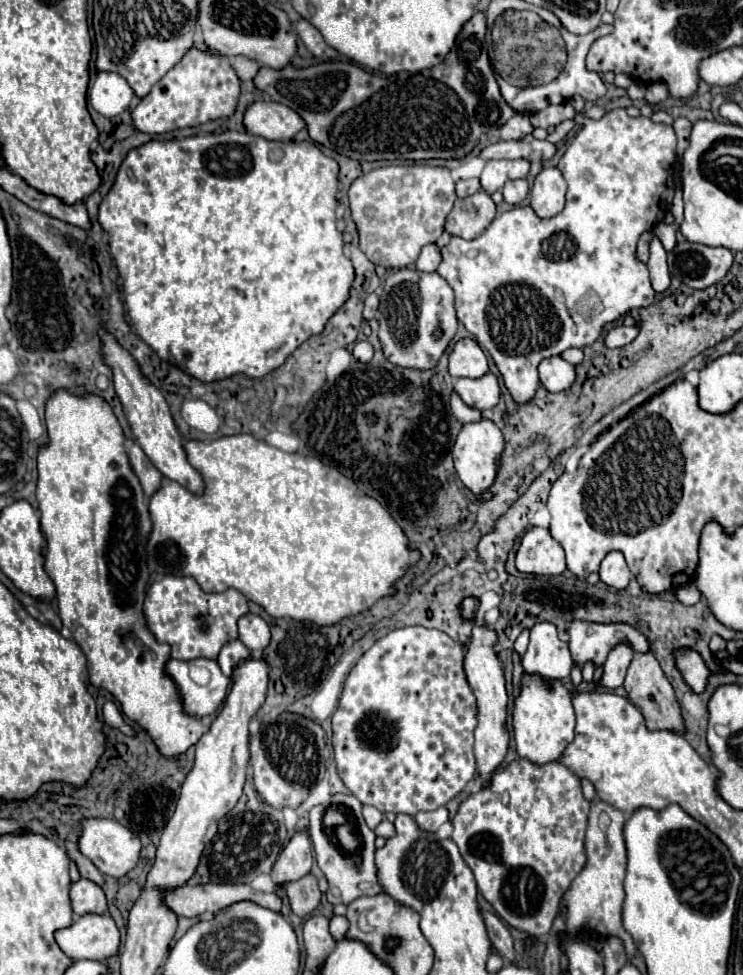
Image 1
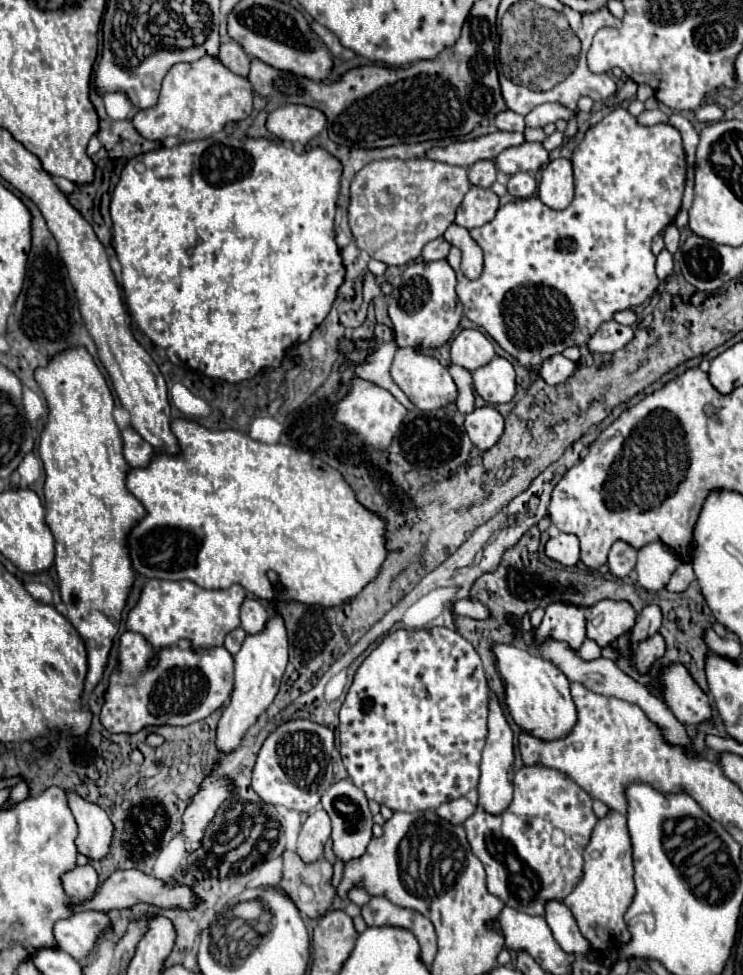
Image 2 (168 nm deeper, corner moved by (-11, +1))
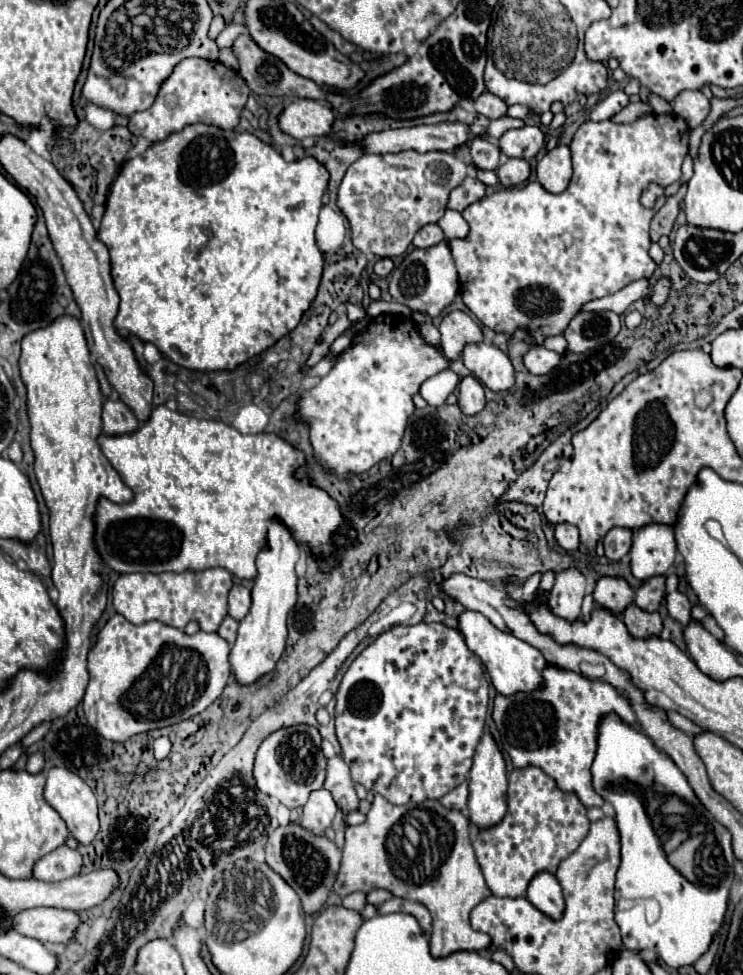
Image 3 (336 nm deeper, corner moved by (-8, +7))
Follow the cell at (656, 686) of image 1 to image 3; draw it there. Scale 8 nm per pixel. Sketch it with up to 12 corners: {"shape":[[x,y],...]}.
{"shape":[[634,602],[622,620],[634,638],[658,636],[662,618]]}

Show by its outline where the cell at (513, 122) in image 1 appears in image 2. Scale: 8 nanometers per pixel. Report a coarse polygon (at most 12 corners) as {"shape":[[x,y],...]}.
{"shape":[[511,110],[497,114],[495,124],[505,132],[525,132],[525,116]]}

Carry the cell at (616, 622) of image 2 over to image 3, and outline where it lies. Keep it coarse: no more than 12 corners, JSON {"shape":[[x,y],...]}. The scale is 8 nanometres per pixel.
{"shape":[[602,576],[594,588],[596,604],[622,614],[634,600],[624,578]]}

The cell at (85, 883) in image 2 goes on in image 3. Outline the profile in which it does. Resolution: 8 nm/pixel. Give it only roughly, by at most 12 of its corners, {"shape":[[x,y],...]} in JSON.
{"shape":[[64,844],[36,860],[32,878],[56,882],[80,874],[82,856]]}

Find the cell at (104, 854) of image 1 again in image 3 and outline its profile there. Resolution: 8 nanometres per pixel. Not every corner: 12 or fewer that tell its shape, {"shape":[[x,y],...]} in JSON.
{"shape":[[50,768],[44,798],[80,844],[98,834],[98,804],[80,776]]}

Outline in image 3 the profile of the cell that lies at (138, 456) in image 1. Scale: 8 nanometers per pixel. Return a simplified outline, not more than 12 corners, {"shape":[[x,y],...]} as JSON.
{"shape":[[104,400],[106,434],[134,432],[138,418],[122,400]]}

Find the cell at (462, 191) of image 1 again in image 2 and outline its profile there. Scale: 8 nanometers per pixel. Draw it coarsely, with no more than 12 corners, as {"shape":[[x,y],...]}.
{"shape":[[491,160],[469,168],[469,182],[479,188],[491,188],[497,178]]}

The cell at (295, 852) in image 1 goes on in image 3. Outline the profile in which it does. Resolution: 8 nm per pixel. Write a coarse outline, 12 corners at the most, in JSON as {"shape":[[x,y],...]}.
{"shape":[[326,788],[310,794],[302,826],[324,834],[338,808]]}

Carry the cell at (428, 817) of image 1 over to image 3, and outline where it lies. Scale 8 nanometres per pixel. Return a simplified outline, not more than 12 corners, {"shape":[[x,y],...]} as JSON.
{"shape":[[468,782],[440,798],[442,806],[462,810],[468,802]]}

